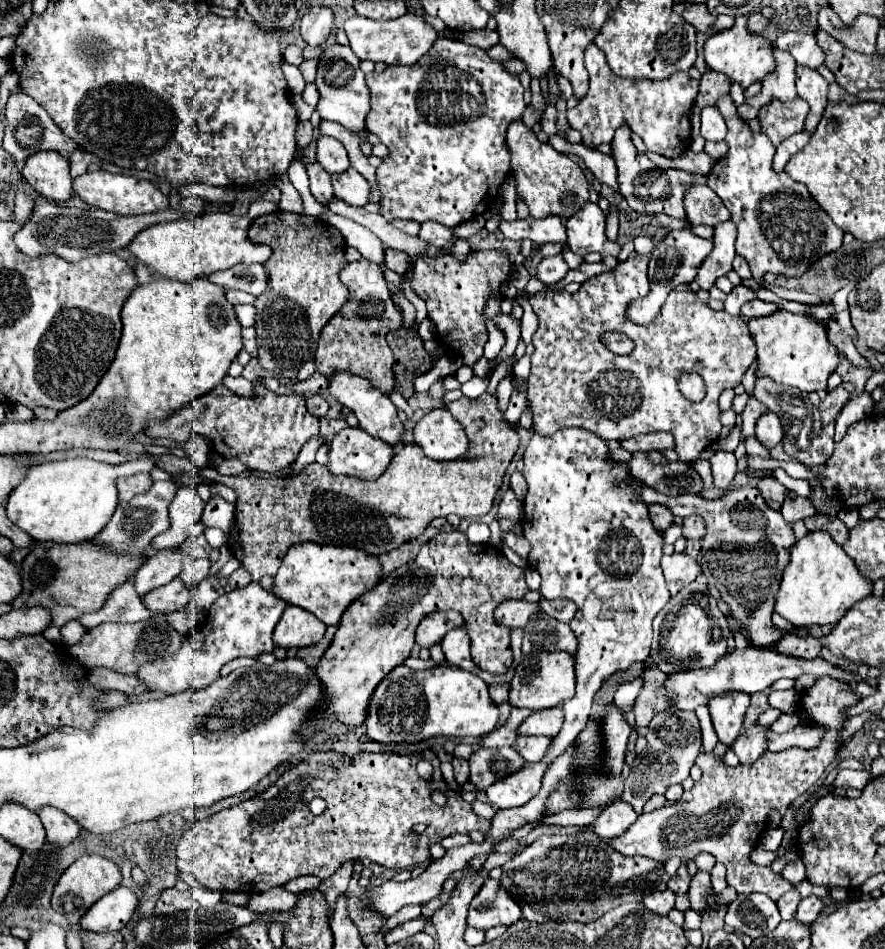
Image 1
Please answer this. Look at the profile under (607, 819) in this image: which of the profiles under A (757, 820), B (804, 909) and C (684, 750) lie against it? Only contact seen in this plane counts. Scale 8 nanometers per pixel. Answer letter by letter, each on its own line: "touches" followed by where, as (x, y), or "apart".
A: touches (624, 830)
B: apart
C: touches (631, 806)

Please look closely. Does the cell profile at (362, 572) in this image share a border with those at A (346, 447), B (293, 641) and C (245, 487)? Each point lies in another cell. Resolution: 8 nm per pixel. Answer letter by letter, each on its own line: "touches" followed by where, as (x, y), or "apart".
A: apart
B: touches (309, 612)
C: touches (325, 544)

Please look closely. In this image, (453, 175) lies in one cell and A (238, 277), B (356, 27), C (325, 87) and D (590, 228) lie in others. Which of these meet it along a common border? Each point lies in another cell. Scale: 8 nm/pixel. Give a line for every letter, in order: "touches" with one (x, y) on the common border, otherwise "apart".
A: apart
B: touches (418, 60)
C: touches (370, 101)
D: apart

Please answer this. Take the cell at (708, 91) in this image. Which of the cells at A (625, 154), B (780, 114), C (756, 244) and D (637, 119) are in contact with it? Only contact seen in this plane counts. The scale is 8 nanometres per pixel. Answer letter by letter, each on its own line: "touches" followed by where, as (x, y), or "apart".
A: apart
B: apart
C: touches (721, 96)
D: touches (698, 89)

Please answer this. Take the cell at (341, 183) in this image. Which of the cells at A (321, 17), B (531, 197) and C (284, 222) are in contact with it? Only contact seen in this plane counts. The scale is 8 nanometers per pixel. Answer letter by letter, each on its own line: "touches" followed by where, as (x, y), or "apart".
A: apart
B: apart
C: apart

